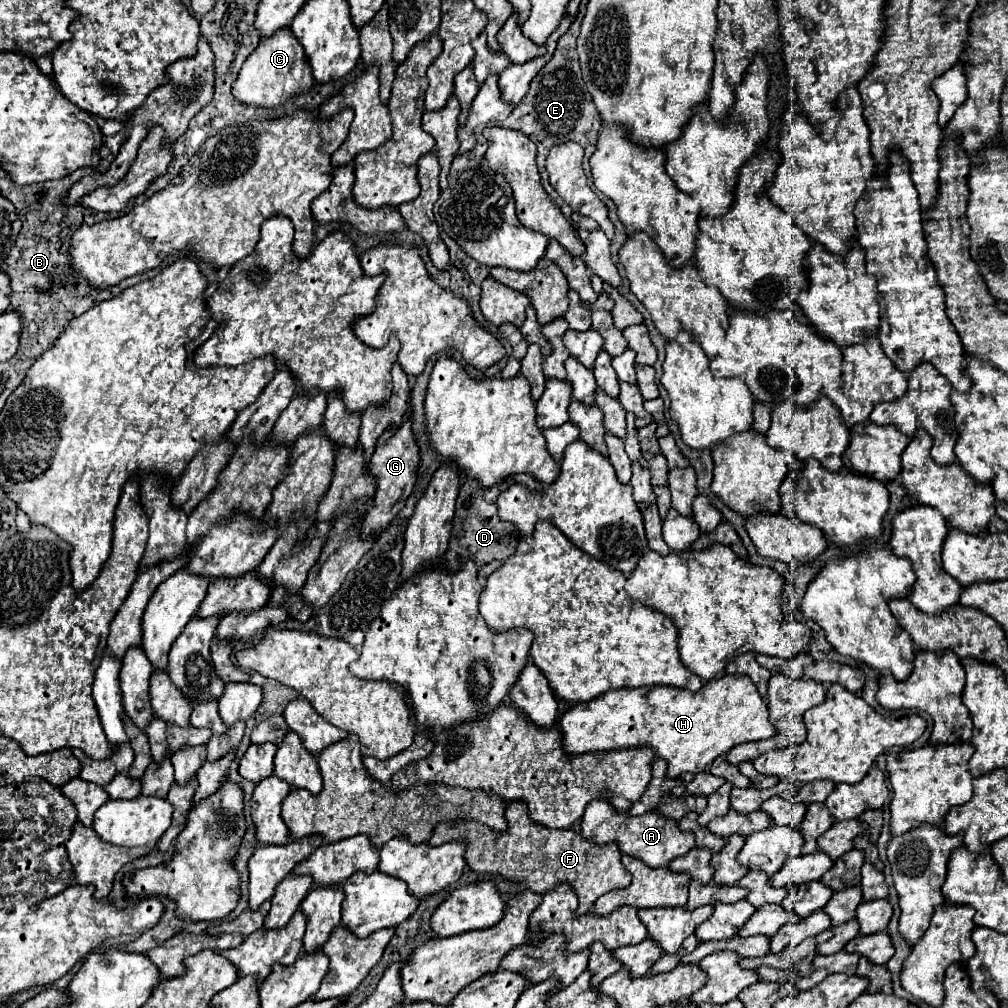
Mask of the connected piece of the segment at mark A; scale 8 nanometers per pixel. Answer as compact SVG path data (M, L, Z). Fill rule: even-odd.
M604 798L592 800L592 804L588 804L588 808L584 812L580 830L582 830L584 838L594 842L594 844L618 842L618 846L624 854L636 856L652 868L668 866L674 858L684 856L688 850L694 848L694 834L692 832L680 832L678 820L666 818L666 816L658 814L656 810L650 810L642 816L628 816L628 814L630 812L616 812L614 806Z

